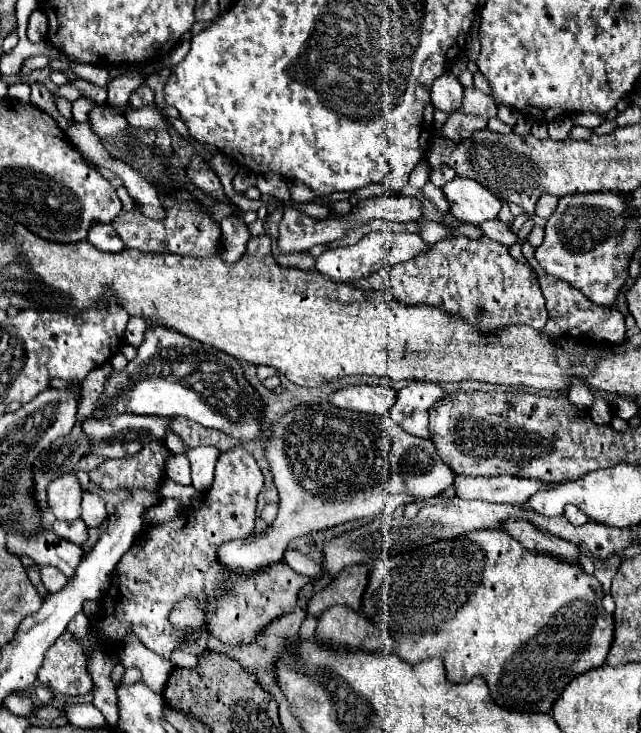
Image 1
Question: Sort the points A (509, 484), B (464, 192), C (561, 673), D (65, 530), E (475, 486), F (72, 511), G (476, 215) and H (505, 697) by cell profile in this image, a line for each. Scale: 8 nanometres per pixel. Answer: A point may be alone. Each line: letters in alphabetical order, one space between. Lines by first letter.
A E
B G
C H
D
F

